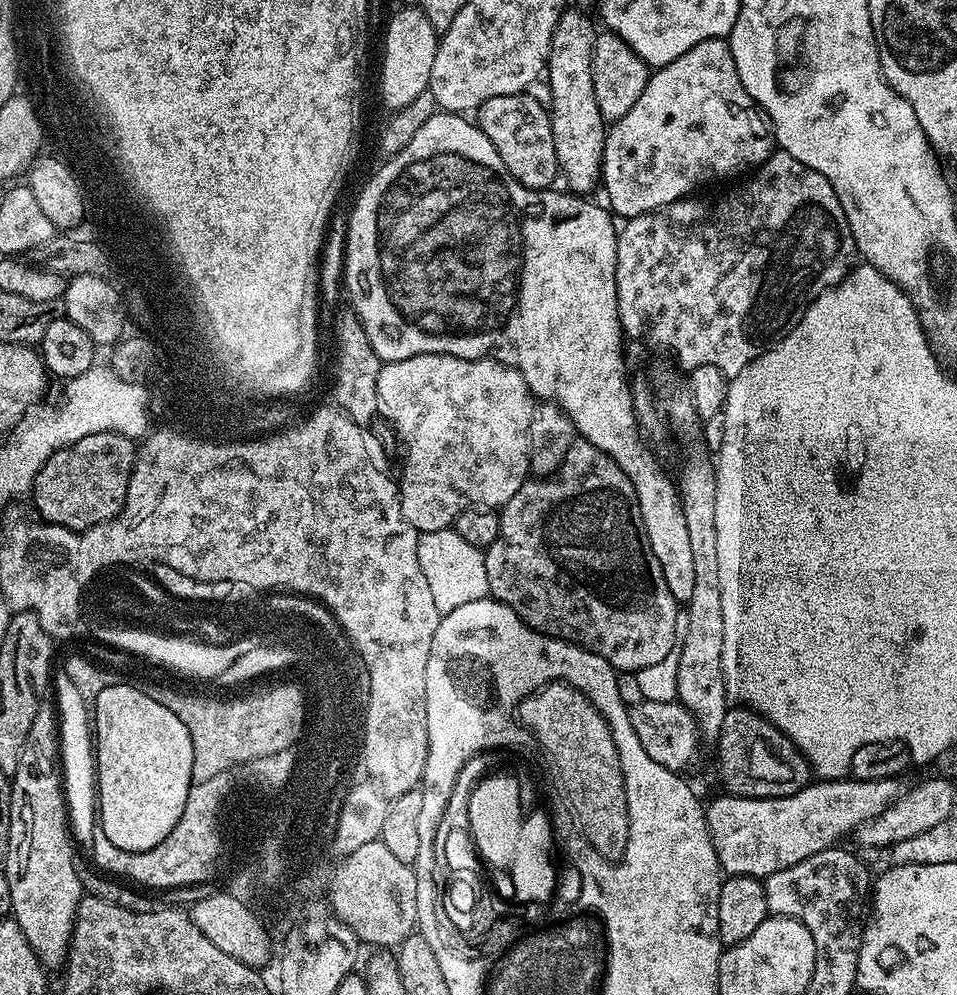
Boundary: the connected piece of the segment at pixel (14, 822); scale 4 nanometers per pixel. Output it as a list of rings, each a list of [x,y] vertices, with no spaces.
[[[41,699],[38,714],[34,714],[34,722],[30,725],[30,734],[26,734],[26,746],[22,746],[22,758],[18,758],[18,766],[16,771],[11,773],[10,779],[12,797],[8,856],[2,861],[2,870],[10,882],[10,916],[16,921],[22,934],[26,934],[26,942],[30,942],[34,954],[45,969],[59,969],[68,958],[68,944],[72,941],[76,911],[82,895],[82,876],[79,871],[76,873],[76,864],[72,861],[74,851],[70,848],[70,842],[73,835],[70,831],[68,802],[64,791],[60,721],[51,699]]]

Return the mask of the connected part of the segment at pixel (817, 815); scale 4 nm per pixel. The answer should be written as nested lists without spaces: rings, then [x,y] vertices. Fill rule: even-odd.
[[[845,778],[843,780],[820,780],[819,782],[809,783],[807,787],[798,790],[789,796],[775,796],[775,798],[746,798],[745,796],[733,796],[731,794],[723,794],[717,800],[707,801],[706,811],[708,813],[708,829],[710,830],[710,838],[714,842],[714,854],[718,854],[718,862],[721,869],[728,876],[755,876],[757,878],[767,878],[770,874],[774,874],[778,870],[786,870],[790,866],[794,866],[798,862],[802,862],[806,858],[810,858],[810,854],[818,854],[822,850],[839,845],[843,836],[851,837],[856,829],[861,828],[868,820],[873,820],[878,814],[882,814],[891,804],[899,797],[904,795],[905,785],[899,784],[900,780],[858,780],[855,778]]]

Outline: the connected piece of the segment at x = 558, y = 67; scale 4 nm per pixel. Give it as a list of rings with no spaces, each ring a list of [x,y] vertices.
[[[569,6],[564,9],[563,14],[561,14],[561,16],[558,18],[558,26],[554,26],[554,38],[552,39],[552,45],[550,46],[550,54],[548,55],[548,66],[546,69],[546,81],[548,80],[548,88],[550,91],[552,91],[552,104],[550,103],[550,115],[552,117],[552,129],[554,130],[554,150],[558,154],[558,166],[560,167],[560,176],[562,177],[562,180],[565,180],[565,182],[569,184],[569,185],[568,184],[565,185],[567,185],[567,187],[571,189],[573,193],[576,194],[592,194],[588,192],[592,192],[595,190],[595,188],[598,188],[598,185],[601,183],[602,180],[602,173],[604,171],[604,138],[606,135],[606,121],[604,116],[598,110],[598,102],[594,102],[594,82],[592,78],[592,59],[594,58],[594,42],[596,41],[596,37],[598,35],[598,28],[597,25],[594,23],[594,20],[593,20],[594,25],[592,25],[592,20],[588,16],[591,15],[589,15],[587,11],[581,10],[575,6]]]

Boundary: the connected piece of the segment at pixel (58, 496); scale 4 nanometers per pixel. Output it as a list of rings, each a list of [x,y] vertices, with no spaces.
[[[117,432],[86,434],[86,438],[59,448],[38,470],[32,483],[30,501],[36,507],[35,515],[45,524],[57,524],[75,532],[113,520],[126,502],[137,451],[133,437]]]

